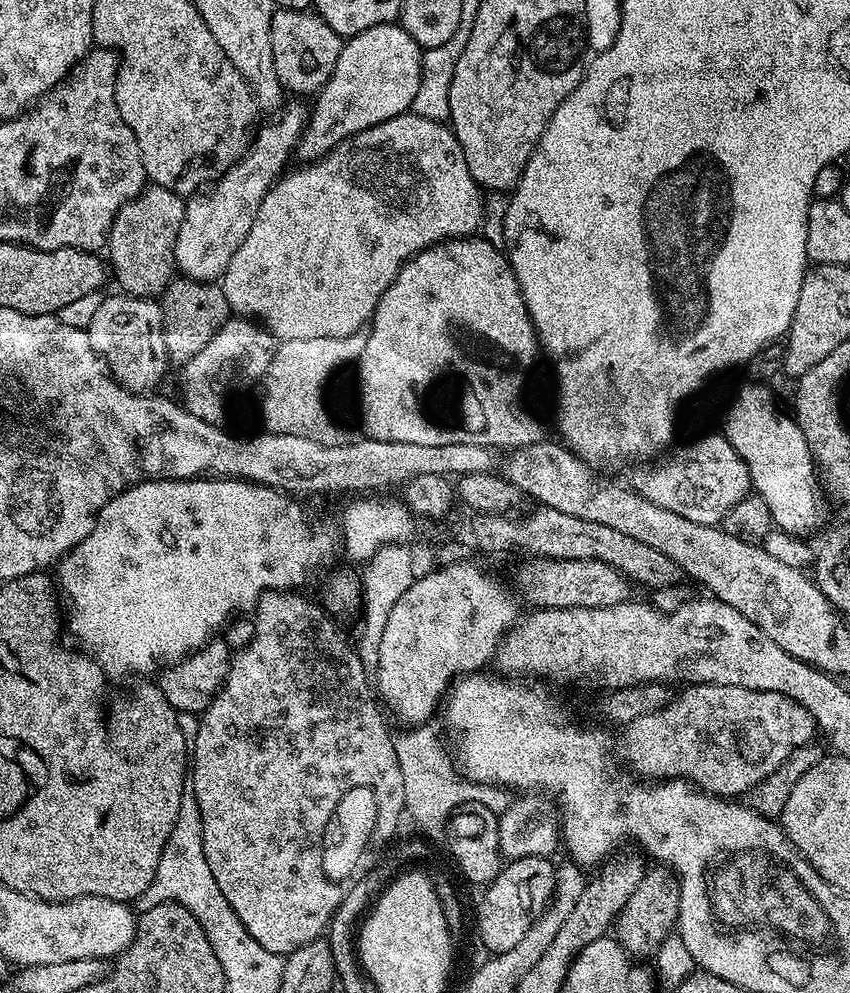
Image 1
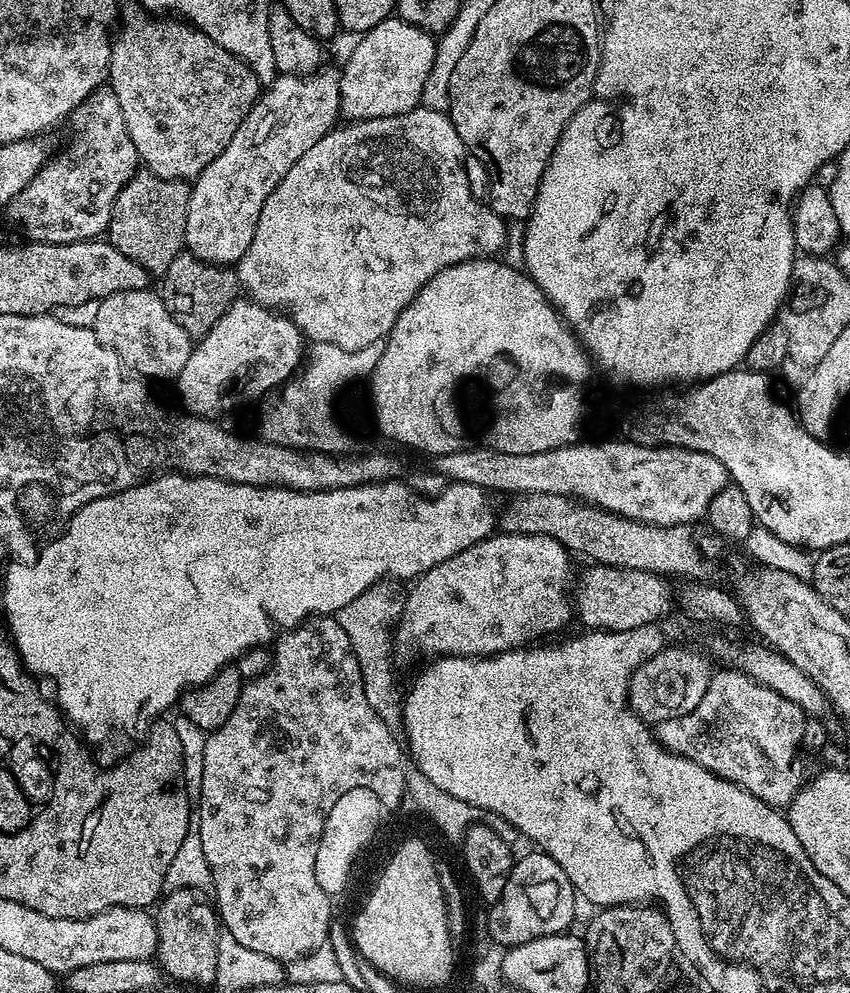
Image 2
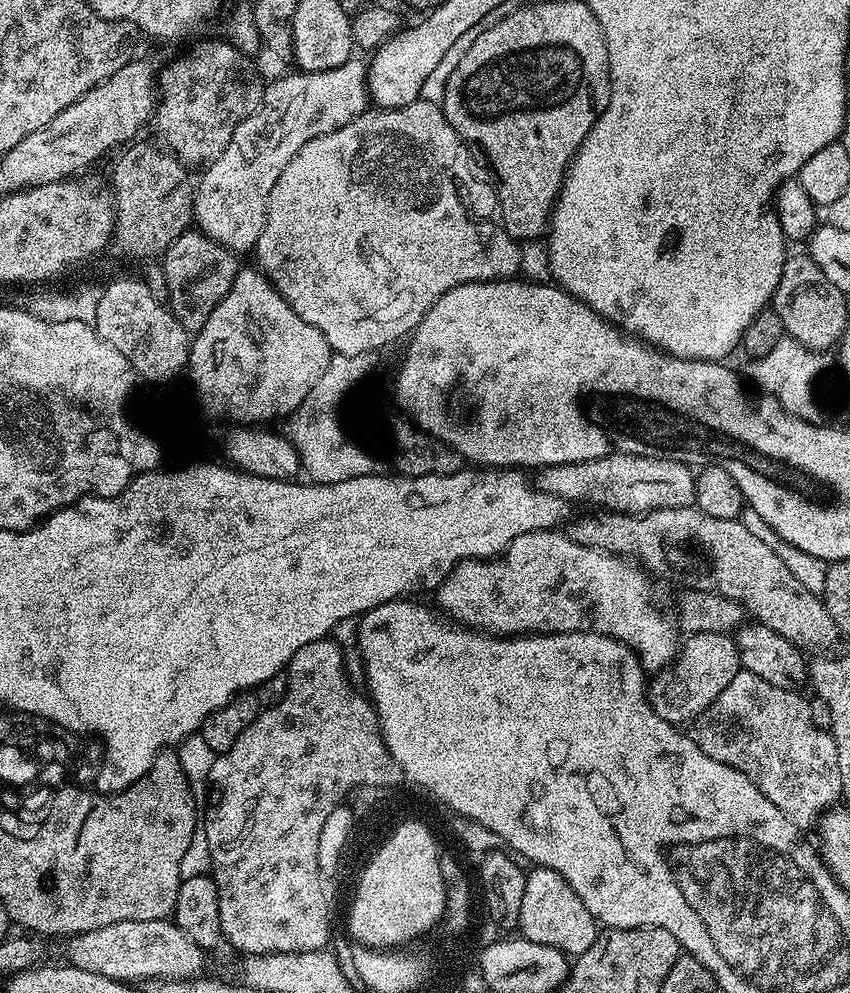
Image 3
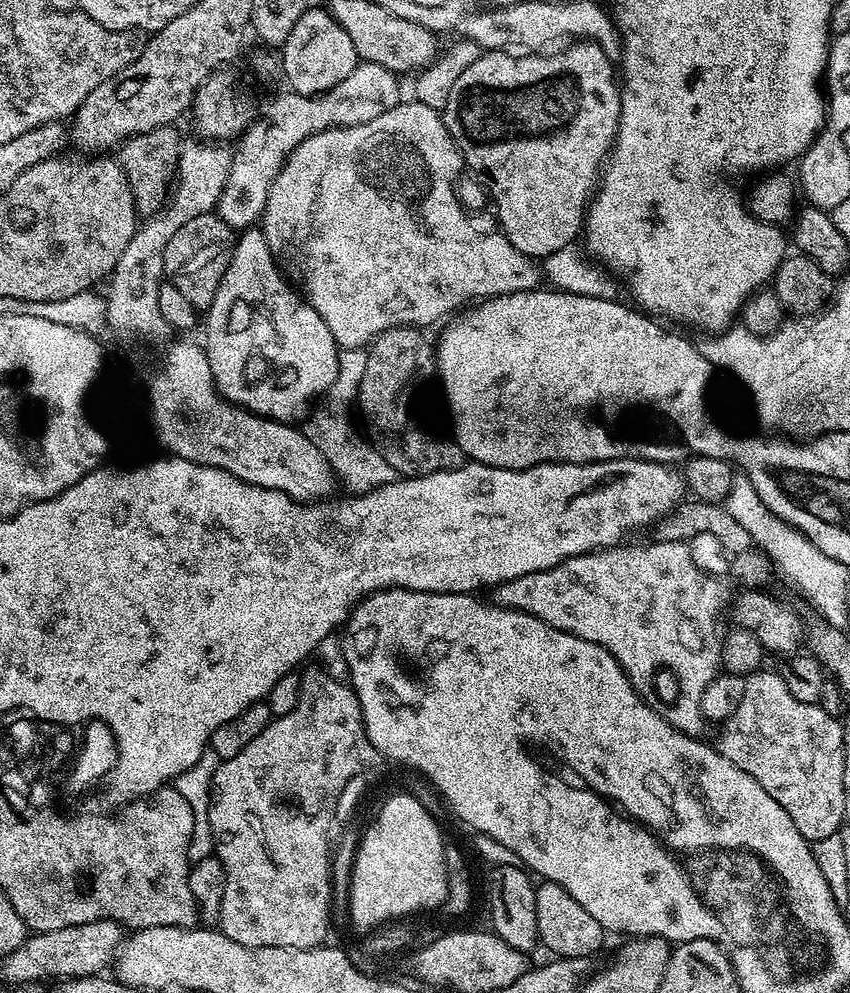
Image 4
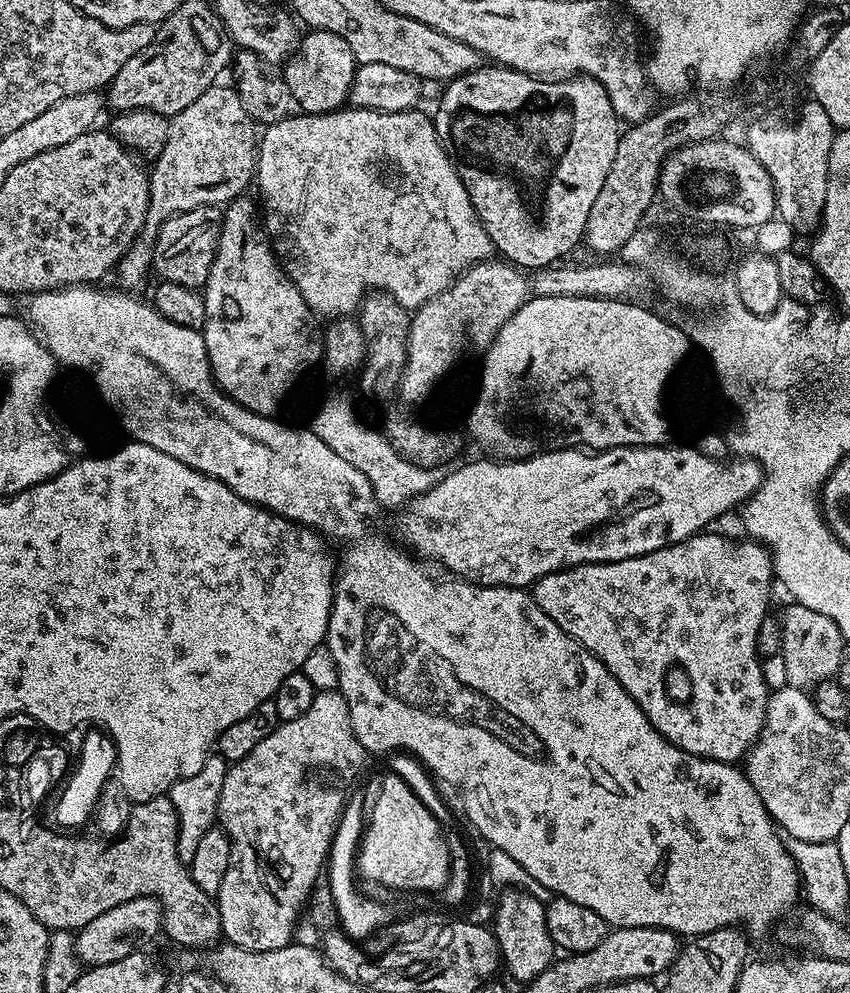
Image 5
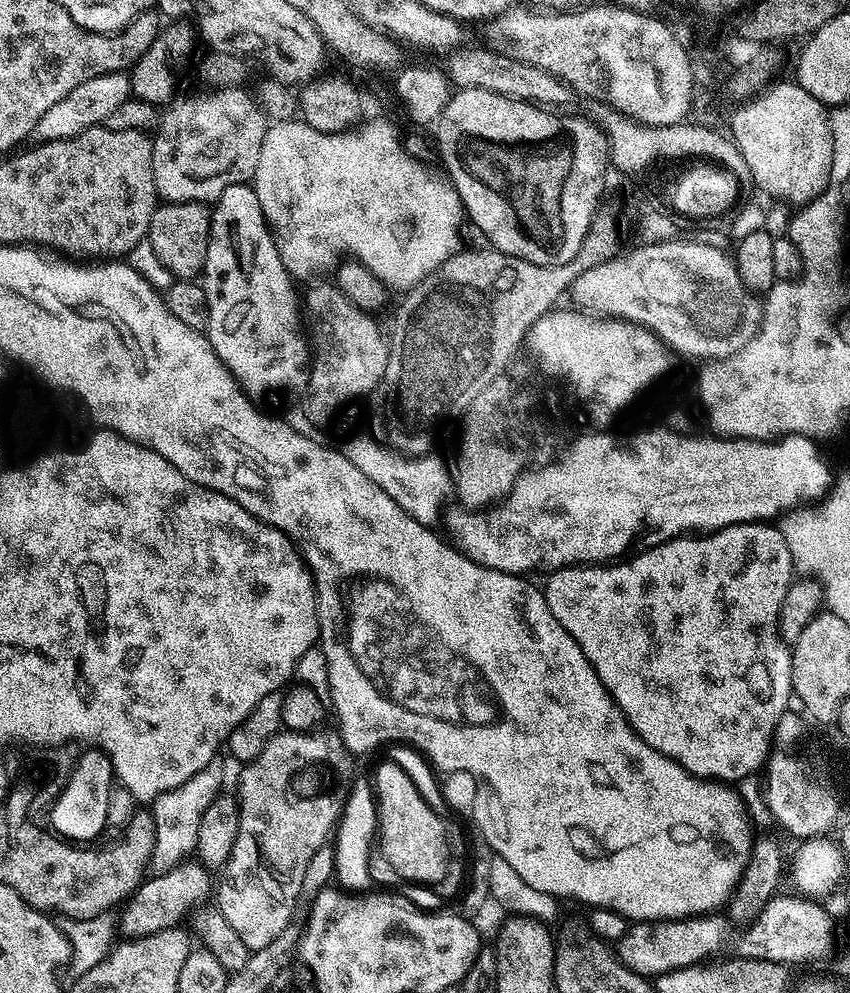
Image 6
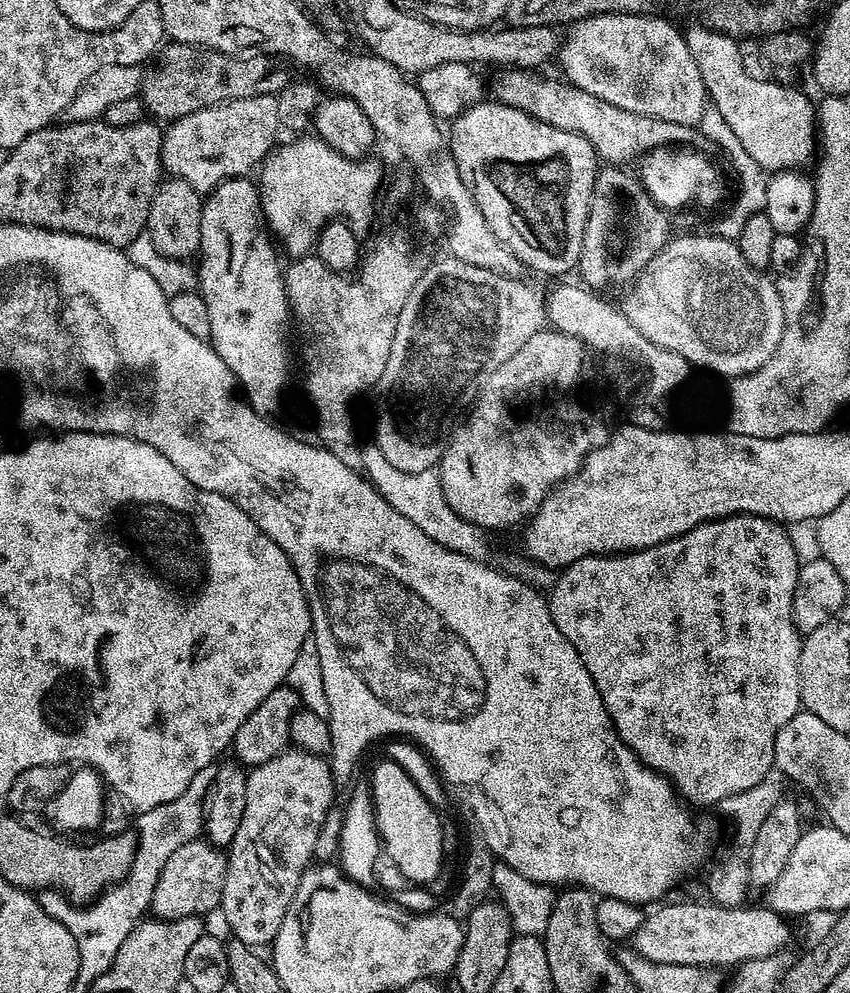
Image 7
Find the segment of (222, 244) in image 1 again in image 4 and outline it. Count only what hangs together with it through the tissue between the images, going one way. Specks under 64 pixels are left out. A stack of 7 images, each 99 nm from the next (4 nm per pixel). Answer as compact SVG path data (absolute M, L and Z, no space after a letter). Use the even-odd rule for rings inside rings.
M360 62L347 78L342 78L342 82L338 82L338 86L322 94L303 96L291 90L284 90L281 96L274 97L268 104L268 116L262 117L261 115L253 119L252 123L240 133L238 137L240 145L235 145L230 174L226 178L226 186L222 190L220 201L216 203L215 211L233 230L243 230L255 225L263 217L270 186L284 165L284 159L288 154L294 151L307 136L312 136L316 132L321 132L326 128L349 128L355 124L370 122L378 118L378 114L386 114L386 110L394 110L394 106L402 102L400 84L396 80L399 80L397 73L392 72L386 66Z

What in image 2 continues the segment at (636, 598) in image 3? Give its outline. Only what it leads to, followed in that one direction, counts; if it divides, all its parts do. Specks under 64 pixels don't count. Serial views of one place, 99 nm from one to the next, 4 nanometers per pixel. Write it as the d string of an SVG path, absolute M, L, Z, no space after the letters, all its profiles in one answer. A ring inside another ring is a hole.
M501 531L499 534L487 536L482 542L462 550L462 554L454 554L454 558L446 558L446 562L436 564L430 570L423 572L419 578L407 589L403 597L404 610L399 616L396 634L394 632L395 647L404 652L421 652L422 655L431 657L435 654L441 656L494 656L497 652L509 652L512 648L522 648L533 642L543 641L551 632L560 632L568 623L574 620L574 600L570 593L574 588L574 572L572 576L572 560L567 548L561 546L557 540L549 536L538 534L514 534L513 532Z

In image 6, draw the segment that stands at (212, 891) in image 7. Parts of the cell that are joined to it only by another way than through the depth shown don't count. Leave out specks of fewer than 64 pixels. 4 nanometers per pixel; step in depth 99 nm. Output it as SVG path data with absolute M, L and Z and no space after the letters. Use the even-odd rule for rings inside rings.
M185 862L171 868L163 874L152 874L144 883L124 901L118 920L118 932L121 937L137 940L150 934L158 934L167 928L177 927L180 919L187 917L197 906L203 905L209 899L214 888L209 869L199 862Z

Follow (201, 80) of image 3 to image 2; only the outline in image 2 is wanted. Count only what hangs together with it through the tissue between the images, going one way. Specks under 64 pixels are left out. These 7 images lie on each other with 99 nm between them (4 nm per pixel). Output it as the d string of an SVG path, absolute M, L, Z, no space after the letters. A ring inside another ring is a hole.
M133 6L125 16L123 13L122 23L112 41L112 57L107 79L110 81L112 93L118 98L118 106L122 106L122 118L126 122L126 130L130 134L130 142L134 142L134 150L138 150L140 155L140 164L156 176L167 180L189 182L200 176L202 170L206 170L206 166L210 166L210 162L214 162L214 158L218 158L218 154L222 154L222 150L226 150L226 146L230 146L230 138L234 138L234 130L238 130L238 126L242 126L246 114L250 114L250 110L256 105L256 100L262 91L262 86L250 70L250 66L246 66L234 54L222 50L222 46L218 46L218 42L214 42L214 38L210 38L205 32L200 32L193 24L187 23L183 19L157 18L153 13L139 6Z

